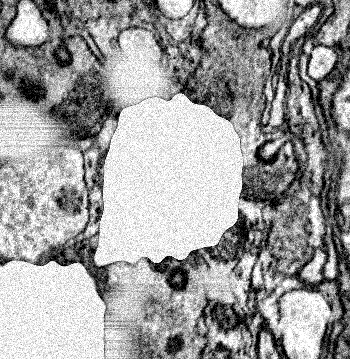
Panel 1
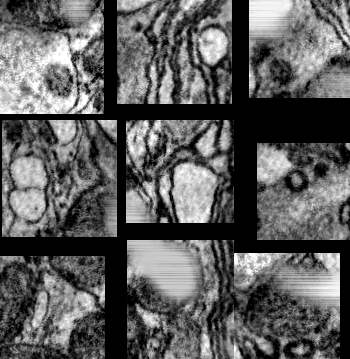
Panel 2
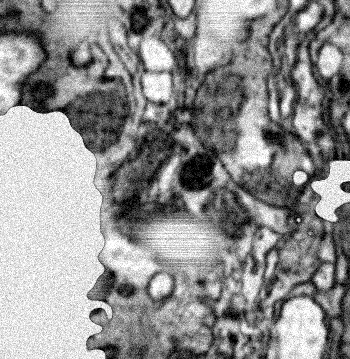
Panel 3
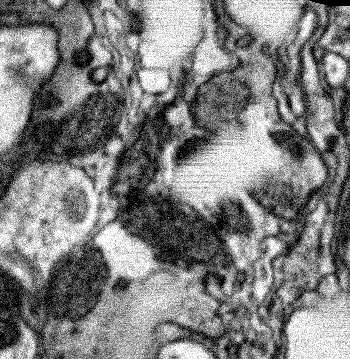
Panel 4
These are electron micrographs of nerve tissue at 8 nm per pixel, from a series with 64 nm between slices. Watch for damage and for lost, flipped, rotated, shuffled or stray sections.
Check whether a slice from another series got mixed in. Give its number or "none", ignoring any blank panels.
none

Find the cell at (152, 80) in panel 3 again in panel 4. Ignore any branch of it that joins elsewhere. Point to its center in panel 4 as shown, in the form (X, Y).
(154, 82)

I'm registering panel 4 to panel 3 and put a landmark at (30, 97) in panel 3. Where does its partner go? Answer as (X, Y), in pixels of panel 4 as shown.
(33, 108)

